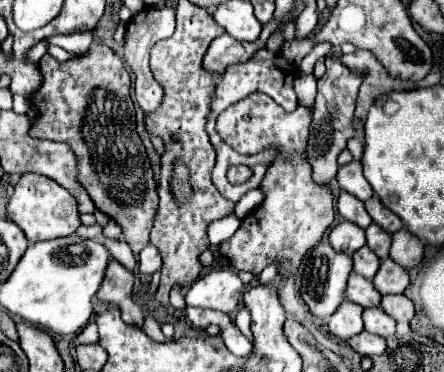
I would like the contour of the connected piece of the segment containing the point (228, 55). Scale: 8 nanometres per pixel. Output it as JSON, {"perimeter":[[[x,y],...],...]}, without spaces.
{"perimeter":[[[272,19],[270,23],[266,23],[262,27],[262,33],[258,37],[258,41],[252,41],[252,43],[240,43],[238,39],[230,37],[230,35],[222,35],[218,39],[212,41],[210,49],[208,49],[208,55],[204,59],[204,67],[208,71],[218,71],[218,73],[224,73],[228,65],[232,63],[244,63],[248,61],[258,49],[262,49],[266,45],[266,39],[280,27],[280,21]]]}

